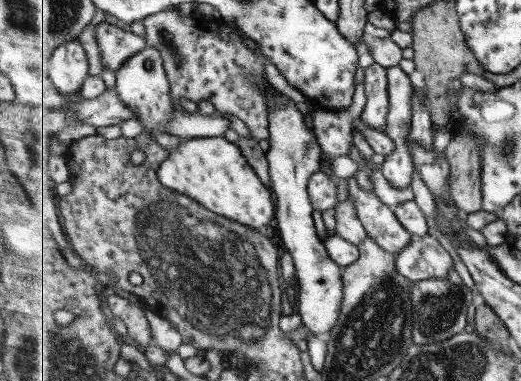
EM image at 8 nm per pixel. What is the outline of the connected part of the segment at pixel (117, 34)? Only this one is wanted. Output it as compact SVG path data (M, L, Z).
M104 22L96 26L96 36L102 50L103 65L115 73L124 66L124 62L128 62L128 58L140 53L148 45L146 38Z

